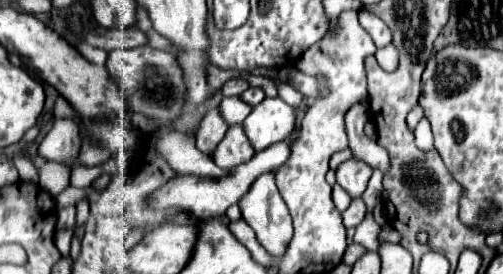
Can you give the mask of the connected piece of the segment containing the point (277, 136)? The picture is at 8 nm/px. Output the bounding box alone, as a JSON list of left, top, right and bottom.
[243,98,295,150]

